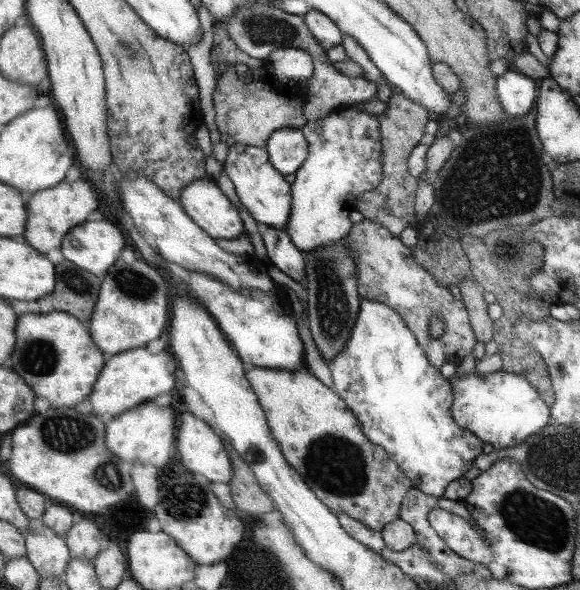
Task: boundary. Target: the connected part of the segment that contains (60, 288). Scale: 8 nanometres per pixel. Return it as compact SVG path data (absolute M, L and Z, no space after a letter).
M67 259L55 265L55 268L55 290L37 299L40 305L39 313L66 312L80 320L89 320L95 309L100 279L79 267L76 269Z

